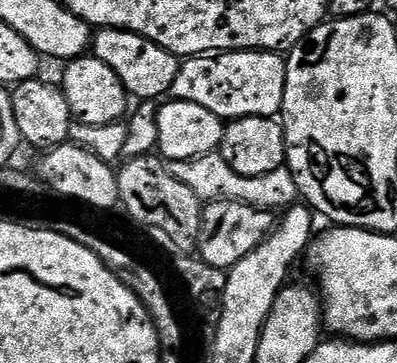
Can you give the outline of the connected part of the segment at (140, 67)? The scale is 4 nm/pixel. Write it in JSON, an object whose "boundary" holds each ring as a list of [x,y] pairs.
{"boundary":[[[97,29],[90,50],[98,60],[102,60],[102,64],[110,64],[110,68],[114,68],[118,80],[122,80],[122,84],[133,99],[160,97],[163,99],[171,91],[180,71],[181,59],[175,54],[166,52],[166,48],[129,30]]]}

